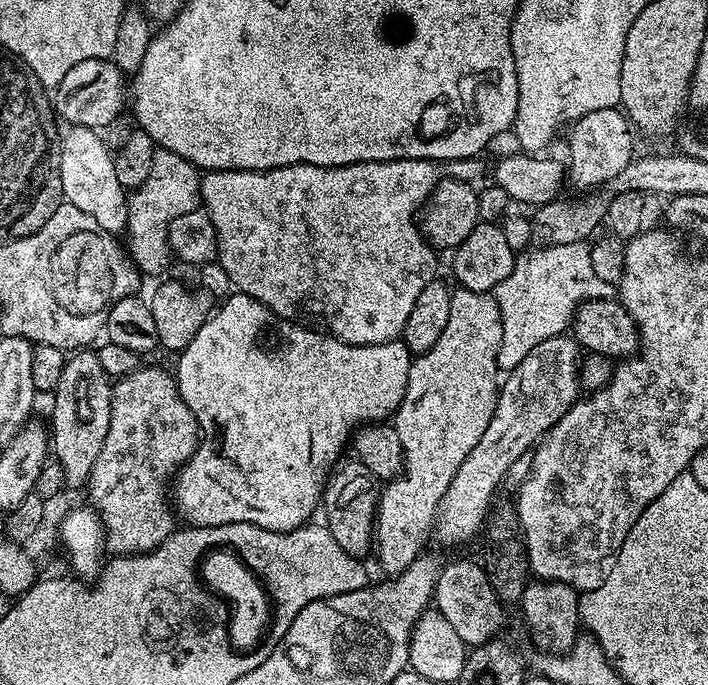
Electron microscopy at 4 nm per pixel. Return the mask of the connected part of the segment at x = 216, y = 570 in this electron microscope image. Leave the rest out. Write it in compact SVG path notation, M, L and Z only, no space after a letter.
M219 548L208 552L201 561L198 574L203 585L228 607L228 634L230 643L240 652L248 652L258 648L262 639L267 635L272 621L272 606L265 585L261 579L252 574L251 570L236 556L233 551Z

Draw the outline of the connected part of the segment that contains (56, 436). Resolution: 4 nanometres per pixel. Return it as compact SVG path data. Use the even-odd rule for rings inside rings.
M79 349L65 361L62 376L52 394L54 406L50 423L50 448L53 457L58 458L56 464L68 490L83 489L87 485L109 432L111 383L101 368L99 355L95 351L88 351L92 350Z

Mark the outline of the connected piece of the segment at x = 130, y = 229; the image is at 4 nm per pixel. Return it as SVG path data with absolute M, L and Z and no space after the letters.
M181 156L176 160L176 165L178 165L178 174L176 176L150 176L146 174L144 181L127 197L128 223L126 235L128 234L128 248L126 244L126 252L132 263L136 265L137 269L145 277L160 276L167 270L168 256L170 260L170 249L167 238L168 227L174 218L193 211L198 204L201 173L190 162L186 162L186 158L182 158Z

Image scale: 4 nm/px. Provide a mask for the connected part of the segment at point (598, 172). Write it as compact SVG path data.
M619 107L607 108L606 110L594 110L594 114L586 114L581 120L575 121L571 125L572 133L568 136L568 156L572 159L570 164L570 180L577 184L580 190L591 190L595 186L613 178L614 174L619 174L626 165L634 159L632 152L632 136L634 128L629 123L628 117Z

